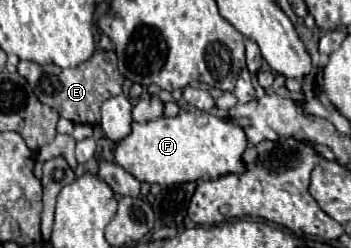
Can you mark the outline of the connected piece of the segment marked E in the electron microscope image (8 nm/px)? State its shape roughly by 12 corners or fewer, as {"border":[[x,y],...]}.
{"border":[[96,50],[66,70],[22,60],[40,102],[78,124],[122,94],[116,54]]}

